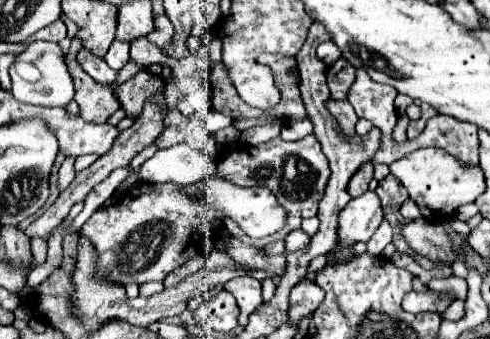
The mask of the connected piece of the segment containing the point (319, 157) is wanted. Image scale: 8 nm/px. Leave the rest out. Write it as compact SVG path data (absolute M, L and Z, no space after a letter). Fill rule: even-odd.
M307 135L307 137L303 137L299 141L293 141L293 143L287 143L287 141L279 139L279 137L275 137L275 139L267 141L267 143L257 145L257 147L247 147L243 151L235 151L235 153L231 153L227 157L221 157L217 161L217 175L231 181L231 183L235 183L235 185L245 185L245 187L265 185L265 187L269 187L277 195L277 199L285 207L285 211L289 213L289 225L285 225L273 237L265 237L265 239L247 237L245 233L241 233L241 229L237 227L237 224L232 219L223 217L224 228L235 239L239 239L245 245L263 247L263 245L267 245L271 241L285 239L293 229L299 229L303 219L317 215L317 205L319 205L319 199L323 197L323 191L325 191L327 179L331 175L331 169L329 169L327 157L323 155L315 135Z

